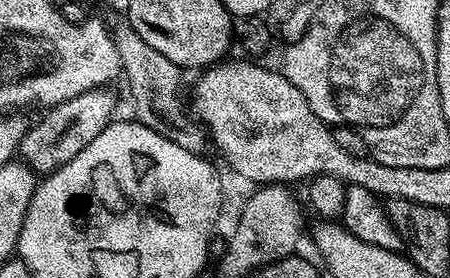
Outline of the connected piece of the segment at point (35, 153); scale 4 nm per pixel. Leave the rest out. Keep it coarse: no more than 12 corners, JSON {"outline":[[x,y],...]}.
{"outline":[[109,88],[52,106],[18,153],[33,172],[74,159],[114,119]]}

